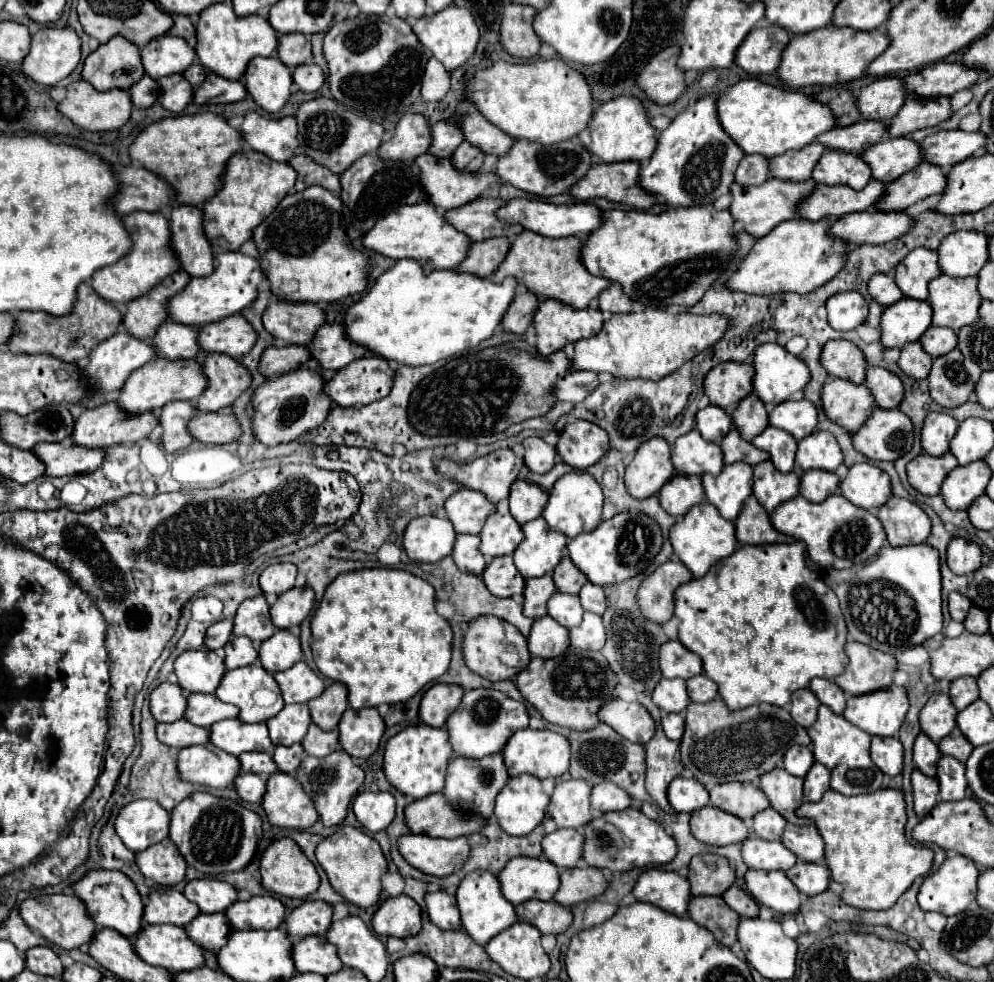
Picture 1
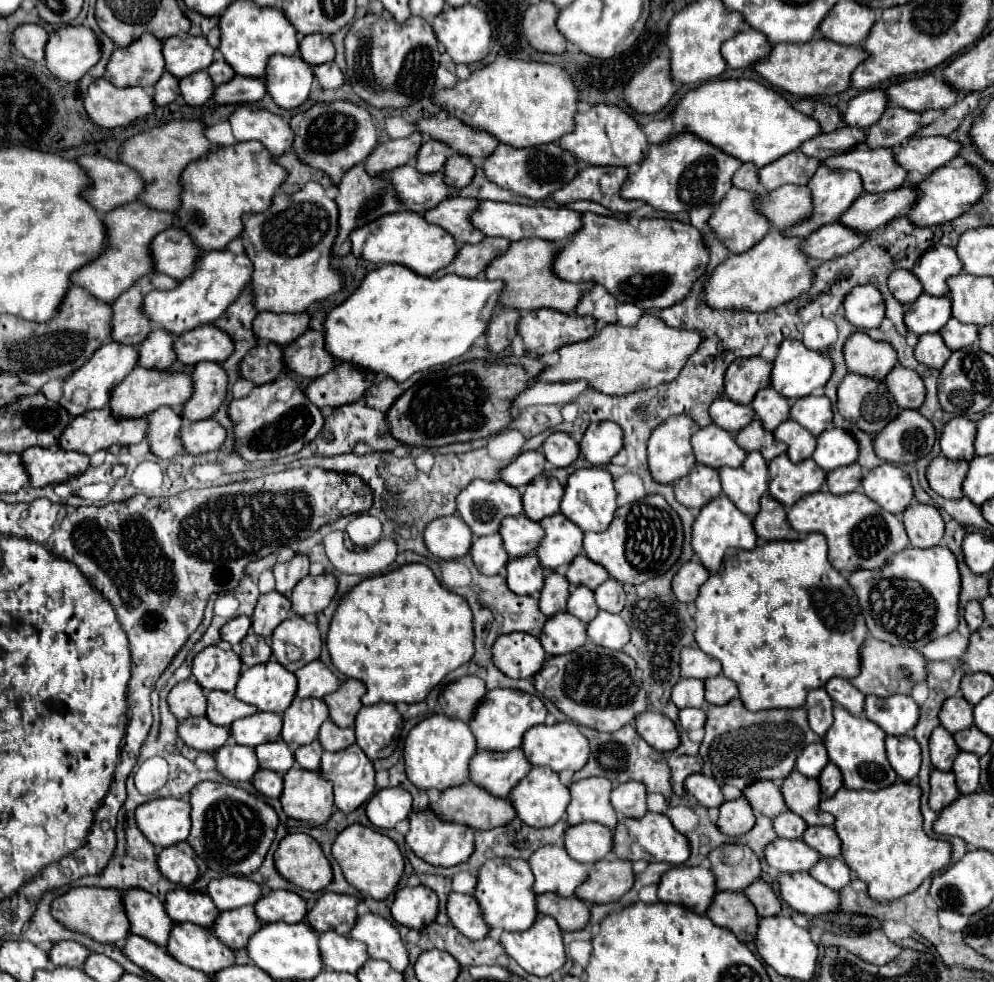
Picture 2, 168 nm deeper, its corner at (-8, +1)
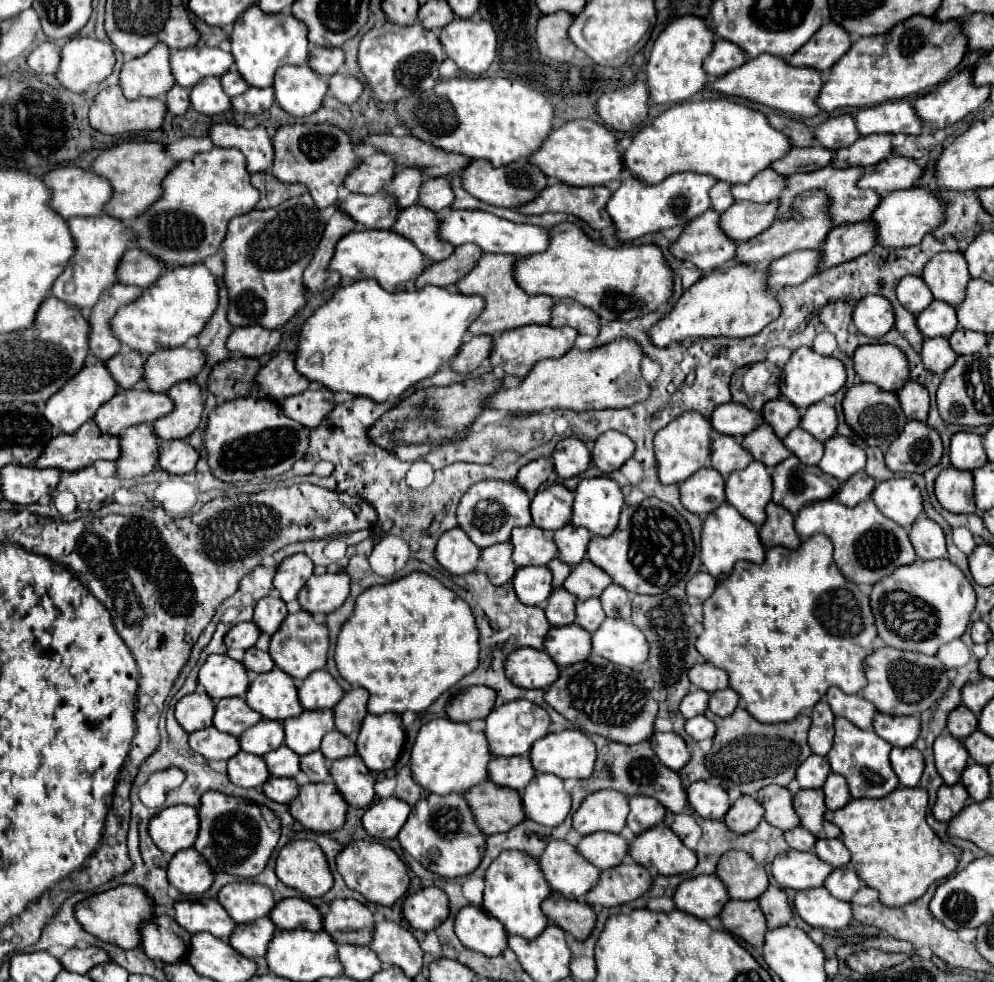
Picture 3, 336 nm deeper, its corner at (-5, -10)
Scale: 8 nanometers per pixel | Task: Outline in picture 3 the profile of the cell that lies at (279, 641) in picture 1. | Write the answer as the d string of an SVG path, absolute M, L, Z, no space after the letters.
M303 609L285 617L285 623L281 623L279 631L271 637L271 647L269 647L269 653L275 661L275 665L297 681L303 681L309 673L323 669L327 663L327 651L329 651L327 625L317 623L315 617Z

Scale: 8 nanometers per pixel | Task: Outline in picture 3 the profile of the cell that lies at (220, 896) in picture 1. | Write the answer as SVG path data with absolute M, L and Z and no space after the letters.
M253 881L229 883L219 891L217 899L237 923L249 923L267 917L275 907L273 891Z

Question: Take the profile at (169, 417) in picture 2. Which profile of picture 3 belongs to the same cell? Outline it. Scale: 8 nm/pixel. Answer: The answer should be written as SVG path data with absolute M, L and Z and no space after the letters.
M137 425L123 431L119 439L121 455L115 461L117 471L115 477L119 479L133 479L151 473L157 467L157 449L159 439L153 435L149 425Z

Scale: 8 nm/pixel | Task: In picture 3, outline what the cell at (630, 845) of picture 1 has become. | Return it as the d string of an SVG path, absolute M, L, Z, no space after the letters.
M663 823L641 833L631 843L629 855L643 867L655 867L659 875L689 873L697 865L695 851L685 847L679 835Z

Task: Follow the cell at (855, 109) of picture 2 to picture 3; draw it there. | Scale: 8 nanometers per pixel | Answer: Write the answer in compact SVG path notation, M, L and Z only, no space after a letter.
M839 115L833 119L827 119L821 123L815 131L813 137L817 145L821 147L831 147L831 151L837 151L841 147L849 147L857 141L859 133L855 127L855 121L851 115Z

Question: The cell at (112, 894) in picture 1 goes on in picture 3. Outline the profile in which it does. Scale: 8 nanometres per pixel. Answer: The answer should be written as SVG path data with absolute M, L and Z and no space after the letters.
M167 915L155 917L141 927L141 947L147 957L159 963L179 963L185 959L185 951L189 949L191 935L175 923L175 919Z

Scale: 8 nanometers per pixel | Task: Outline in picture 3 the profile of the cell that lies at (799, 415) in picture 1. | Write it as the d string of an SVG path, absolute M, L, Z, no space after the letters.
M819 401L819 403L813 403L803 419L801 419L801 427L805 431L809 431L815 439L819 441L827 441L835 435L837 431L837 413L833 407L829 407L827 403Z

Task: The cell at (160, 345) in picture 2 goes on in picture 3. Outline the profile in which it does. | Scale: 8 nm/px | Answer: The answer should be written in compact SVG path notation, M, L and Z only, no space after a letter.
M123 347L117 355L113 355L111 359L105 361L105 367L113 375L117 387L131 389L131 385L135 385L137 381L141 381L143 363L145 361L141 359L139 353Z

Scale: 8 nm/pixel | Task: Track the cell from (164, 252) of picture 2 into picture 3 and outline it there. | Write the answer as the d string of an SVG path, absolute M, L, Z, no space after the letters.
M133 247L125 253L125 259L121 259L121 267L117 267L117 283L147 289L151 283L157 281L163 269L165 265L159 263L155 257Z

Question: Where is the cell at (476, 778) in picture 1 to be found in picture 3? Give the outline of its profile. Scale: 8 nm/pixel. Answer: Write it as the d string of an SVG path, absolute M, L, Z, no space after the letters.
M517 755L517 757L493 757L489 763L489 779L497 785L511 787L517 791L523 791L533 779L533 765L529 755Z

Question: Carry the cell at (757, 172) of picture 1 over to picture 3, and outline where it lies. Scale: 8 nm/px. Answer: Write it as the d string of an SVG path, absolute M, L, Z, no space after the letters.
M721 181L711 187L709 197L711 197L711 209L717 211L717 213L727 211L735 203L735 199L731 197L731 185L729 183L721 183Z

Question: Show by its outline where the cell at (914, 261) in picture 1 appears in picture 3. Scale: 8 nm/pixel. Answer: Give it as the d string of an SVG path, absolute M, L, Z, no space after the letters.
M937 253L925 267L923 279L935 299L959 305L965 299L965 289L971 279L963 253Z

